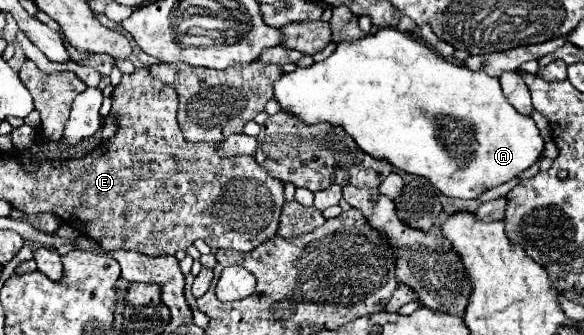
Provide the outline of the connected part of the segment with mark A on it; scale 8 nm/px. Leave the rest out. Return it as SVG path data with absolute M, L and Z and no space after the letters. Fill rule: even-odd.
M380 29L378 33L372 33L372 35L366 35L364 39L358 39L358 41L352 41L352 43L346 43L346 41L340 41L338 47L334 49L334 53L324 59L324 61L318 61L314 63L312 67L308 69L302 69L298 67L296 71L292 73L284 73L276 85L274 85L274 99L280 103L282 109L288 109L292 111L294 115L298 115L304 123L308 125L314 125L314 123L320 123L320 121L328 121L332 125L342 125L346 129L346 133L350 137L354 137L354 141L358 143L358 147L368 155L372 157L378 157L378 159L386 159L390 161L394 167L406 171L406 173L412 173L412 175L422 175L426 177L436 189L440 189L444 195L448 197L458 197L458 199L476 199L480 197L484 191L492 189L492 187L498 187L514 177L518 177L522 171L526 171L528 167L532 167L540 155L542 155L542 149L544 149L544 141L540 137L540 131L536 127L536 123L532 121L532 117L526 117L526 115L520 115L510 103L508 99L504 97L502 89L500 89L500 83L496 77L490 77L486 75L484 71L470 71L468 67L464 65L454 65L454 61L448 61L444 57L438 57L438 53L434 53L430 47L426 47L420 39L408 35L408 33L400 33L398 29Z

